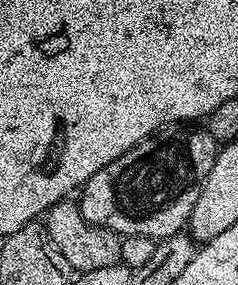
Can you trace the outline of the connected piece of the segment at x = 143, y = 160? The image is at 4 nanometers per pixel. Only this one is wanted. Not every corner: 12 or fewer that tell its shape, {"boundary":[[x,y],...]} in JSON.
{"boundary":[[164,128],[81,187],[81,216],[172,238],[191,219],[216,140]]}

